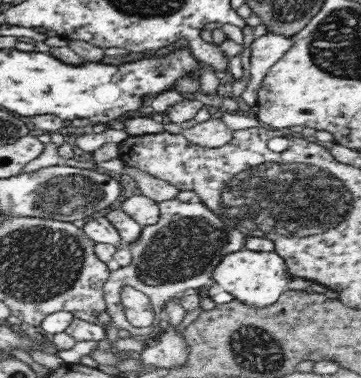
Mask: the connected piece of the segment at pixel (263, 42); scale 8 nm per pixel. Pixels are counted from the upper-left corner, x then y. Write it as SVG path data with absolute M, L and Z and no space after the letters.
M267 33L255 39L250 45L250 73L251 79L241 94L249 105L251 113L257 117L257 90L268 69L290 48L290 37L281 37L274 33Z

